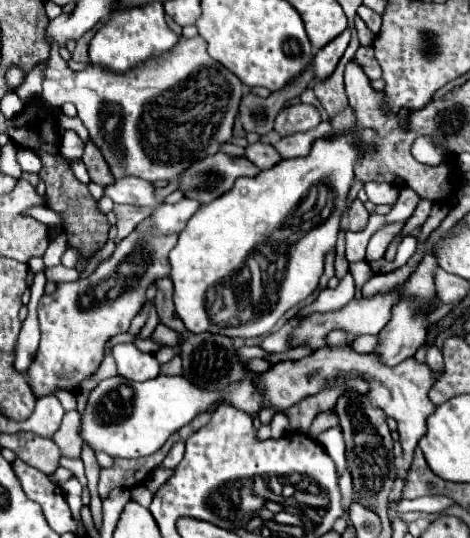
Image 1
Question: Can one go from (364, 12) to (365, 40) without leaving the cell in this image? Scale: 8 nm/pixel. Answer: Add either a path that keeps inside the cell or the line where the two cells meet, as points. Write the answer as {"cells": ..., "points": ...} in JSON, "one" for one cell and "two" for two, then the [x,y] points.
{"cells":"two","points":[[358,15],[363,19],[363,22],[367,24],[367,28],[369,28],[369,30],[371,30],[371,32],[373,32],[373,34],[376,35]]}

